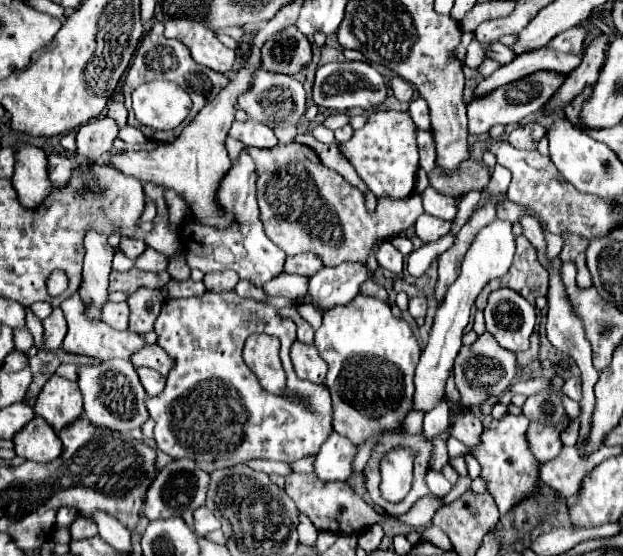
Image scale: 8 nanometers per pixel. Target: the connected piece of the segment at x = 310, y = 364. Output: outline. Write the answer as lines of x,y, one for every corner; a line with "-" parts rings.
296,341
292,345
290,355
292,355
292,363
294,363
294,369
296,369
296,375
300,379
308,379
312,383
324,383
328,365
320,357
320,353
314,349
314,345
306,345
306,343

